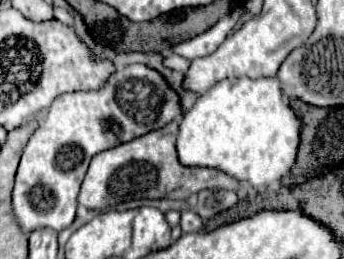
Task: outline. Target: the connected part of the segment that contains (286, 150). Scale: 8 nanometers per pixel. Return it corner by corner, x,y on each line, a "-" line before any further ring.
235,77
215,83
183,115
177,133
177,155
185,167
211,167
245,181
267,187
279,181
295,163
301,123
281,99
281,83
275,77

